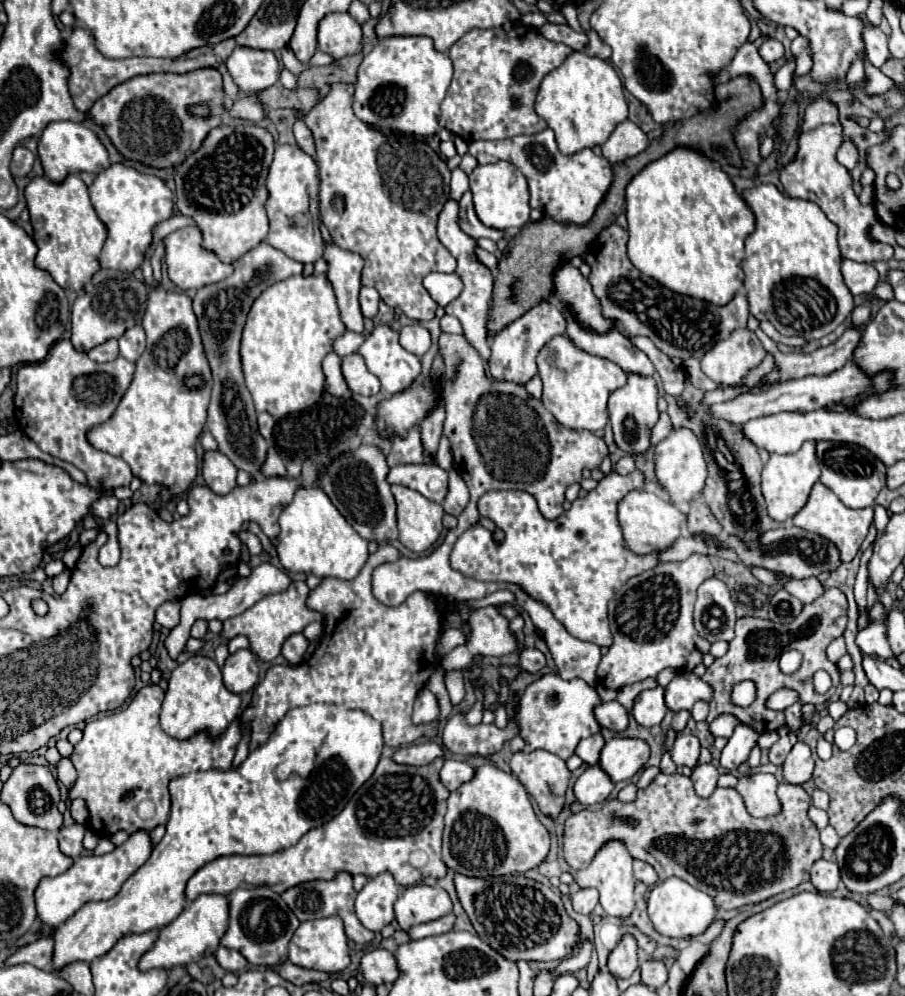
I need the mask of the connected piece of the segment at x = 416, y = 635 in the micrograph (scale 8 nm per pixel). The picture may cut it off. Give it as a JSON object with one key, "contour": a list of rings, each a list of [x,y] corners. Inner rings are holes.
{"contour":[[[381,543],[379,549],[369,555],[365,567],[353,581],[327,577],[319,587],[309,591],[307,609],[321,613],[323,637],[317,641],[317,647],[307,661],[295,667],[273,665],[253,689],[249,707],[239,715],[241,731],[245,725],[251,727],[249,751],[255,751],[269,739],[275,725],[289,709],[309,703],[335,703],[369,713],[383,725],[383,739],[389,747],[411,745],[419,737],[437,737],[437,719],[431,723],[411,725],[411,713],[419,691],[435,671],[425,659],[425,645],[439,643],[443,619],[447,613],[455,611],[455,603],[425,591],[415,591],[409,601],[399,607],[379,603],[371,593],[371,573],[377,565],[397,559],[399,551],[389,543]]]}

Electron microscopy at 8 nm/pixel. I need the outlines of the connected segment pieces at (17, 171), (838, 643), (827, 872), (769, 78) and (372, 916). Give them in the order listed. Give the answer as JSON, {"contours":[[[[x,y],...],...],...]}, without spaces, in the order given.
{"contours":[[[[23,145],[15,147],[13,157],[11,157],[11,173],[13,173],[13,177],[25,177],[31,171],[33,163],[35,163],[35,155],[27,147],[23,147]]],[[[837,637],[837,639],[833,639],[831,645],[827,647],[827,657],[829,657],[833,663],[837,663],[843,655],[845,655],[845,639],[843,639],[843,637]]],[[[819,859],[811,867],[811,883],[817,887],[821,893],[833,893],[841,881],[841,871],[835,861],[825,861]]],[[[761,35],[759,39],[745,43],[745,45],[737,51],[735,59],[717,75],[715,81],[717,81],[717,83],[725,83],[725,81],[731,79],[731,77],[737,77],[737,75],[745,75],[745,73],[747,73],[747,75],[753,75],[753,77],[757,79],[757,83],[759,83],[765,99],[769,99],[773,93],[777,93],[775,85],[773,85],[773,75],[771,75],[771,71],[769,71],[769,65],[767,65],[767,63],[763,61],[763,57],[759,55],[759,47],[761,47],[767,39],[769,39],[767,35]]],[[[377,875],[369,879],[355,899],[355,911],[359,921],[367,929],[379,933],[385,925],[389,925],[395,919],[393,903],[397,895],[397,883],[391,875]]]]}

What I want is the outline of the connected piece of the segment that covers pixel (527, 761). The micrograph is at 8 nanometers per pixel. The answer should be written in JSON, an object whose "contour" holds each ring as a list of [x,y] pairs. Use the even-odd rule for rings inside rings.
{"contour":[[[519,751],[511,757],[509,765],[513,775],[533,795],[541,813],[557,817],[565,805],[565,791],[571,779],[565,761],[549,751]]]}

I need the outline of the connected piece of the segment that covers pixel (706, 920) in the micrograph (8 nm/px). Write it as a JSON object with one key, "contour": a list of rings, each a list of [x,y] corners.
{"contour":[[[669,877],[669,879],[657,883],[647,899],[649,919],[651,919],[653,927],[657,929],[657,933],[661,933],[665,937],[675,937],[675,939],[691,939],[695,935],[705,933],[705,929],[715,919],[713,907],[715,907],[715,903],[713,903],[711,895],[691,887],[687,881],[683,881],[679,877]]]}

